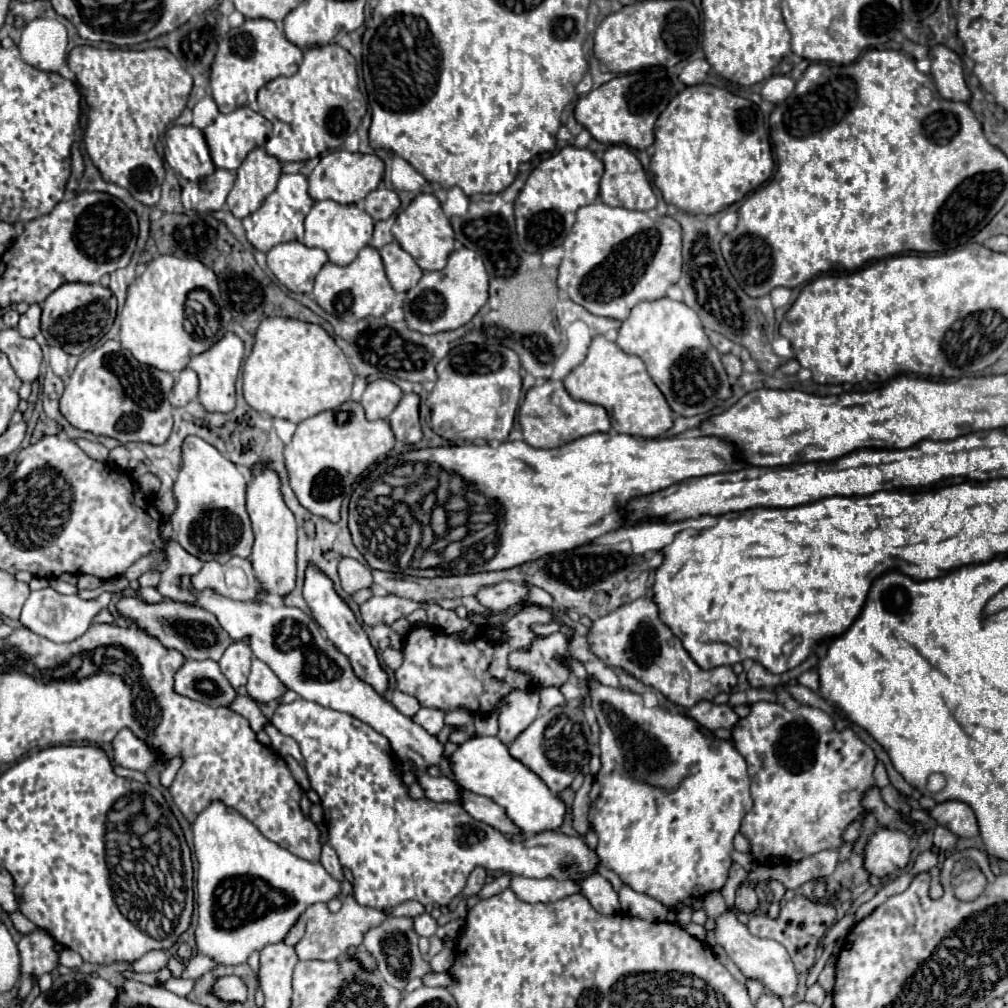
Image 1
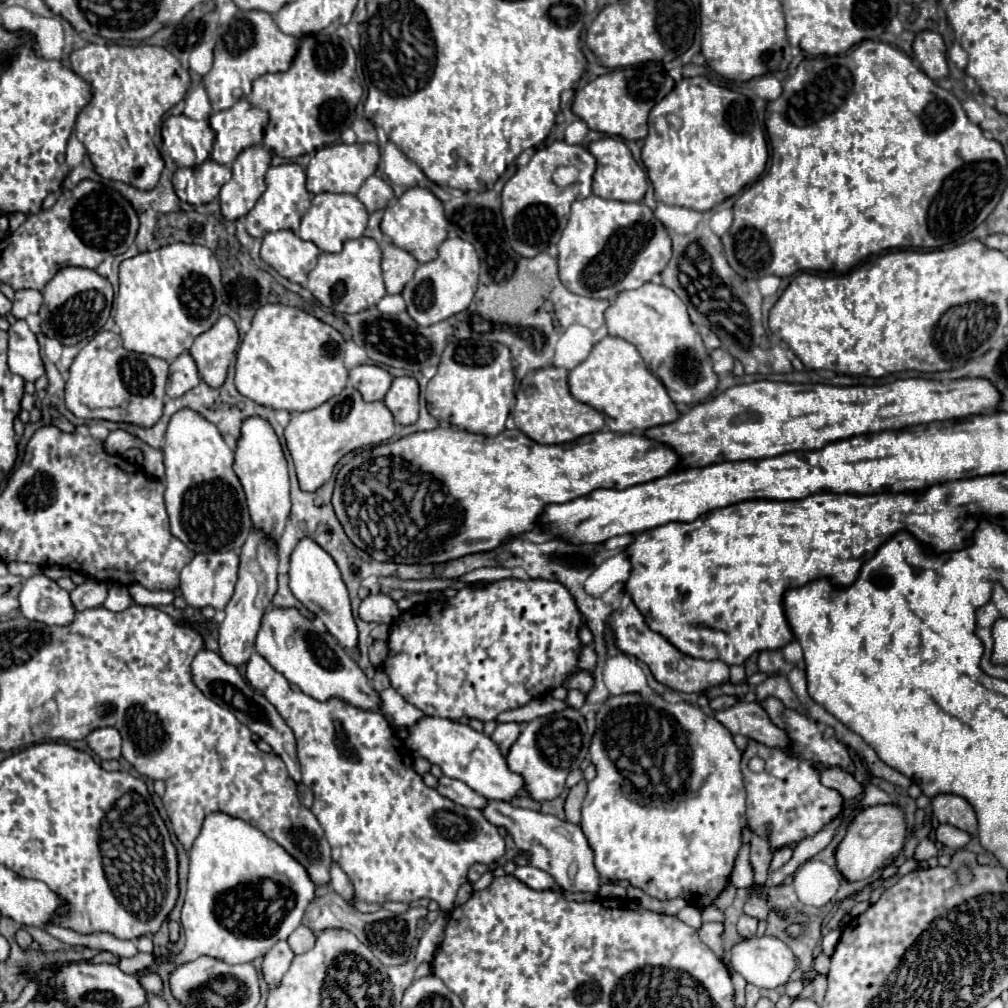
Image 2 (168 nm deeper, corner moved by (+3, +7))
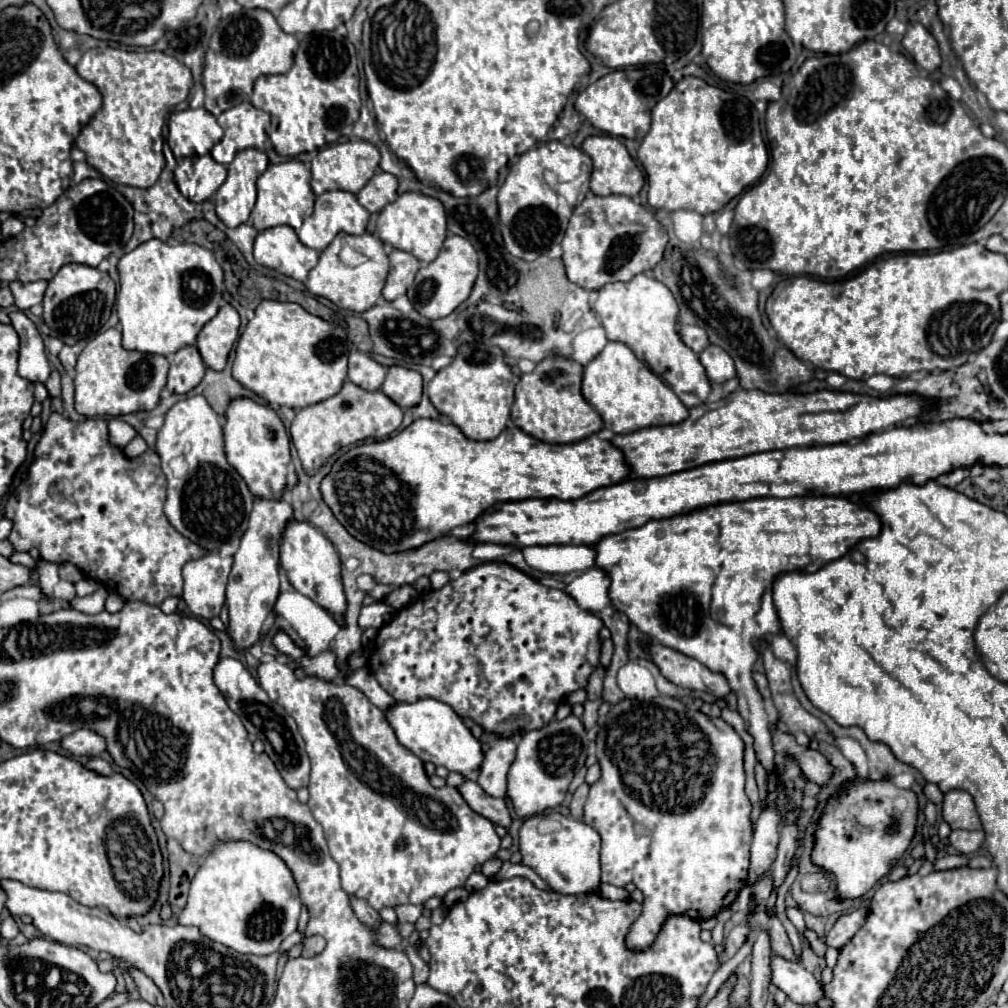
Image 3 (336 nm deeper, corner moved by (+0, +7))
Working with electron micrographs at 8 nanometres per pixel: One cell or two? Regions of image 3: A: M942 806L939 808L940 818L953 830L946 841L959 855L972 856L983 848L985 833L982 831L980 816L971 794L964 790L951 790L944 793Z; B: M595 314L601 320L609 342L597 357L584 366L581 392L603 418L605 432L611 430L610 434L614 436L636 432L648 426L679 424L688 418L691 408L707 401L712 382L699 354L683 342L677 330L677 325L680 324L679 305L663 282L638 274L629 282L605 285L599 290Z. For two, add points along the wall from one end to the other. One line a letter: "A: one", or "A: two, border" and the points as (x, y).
A: two, border (953, 829), (967, 829), (981, 830)
B: two, border (609, 341), (618, 340), (626, 343), (634, 354), (656, 373), (689, 409)

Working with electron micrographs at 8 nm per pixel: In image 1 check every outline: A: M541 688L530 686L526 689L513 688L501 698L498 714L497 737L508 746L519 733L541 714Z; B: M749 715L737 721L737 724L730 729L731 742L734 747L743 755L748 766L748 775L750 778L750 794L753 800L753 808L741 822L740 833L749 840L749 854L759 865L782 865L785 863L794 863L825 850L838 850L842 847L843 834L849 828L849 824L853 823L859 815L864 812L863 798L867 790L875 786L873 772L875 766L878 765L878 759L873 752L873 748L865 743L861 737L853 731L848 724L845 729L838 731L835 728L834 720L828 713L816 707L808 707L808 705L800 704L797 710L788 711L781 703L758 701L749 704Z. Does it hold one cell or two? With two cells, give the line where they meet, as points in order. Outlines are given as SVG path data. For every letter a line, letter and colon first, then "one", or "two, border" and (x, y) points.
A: one
B: one

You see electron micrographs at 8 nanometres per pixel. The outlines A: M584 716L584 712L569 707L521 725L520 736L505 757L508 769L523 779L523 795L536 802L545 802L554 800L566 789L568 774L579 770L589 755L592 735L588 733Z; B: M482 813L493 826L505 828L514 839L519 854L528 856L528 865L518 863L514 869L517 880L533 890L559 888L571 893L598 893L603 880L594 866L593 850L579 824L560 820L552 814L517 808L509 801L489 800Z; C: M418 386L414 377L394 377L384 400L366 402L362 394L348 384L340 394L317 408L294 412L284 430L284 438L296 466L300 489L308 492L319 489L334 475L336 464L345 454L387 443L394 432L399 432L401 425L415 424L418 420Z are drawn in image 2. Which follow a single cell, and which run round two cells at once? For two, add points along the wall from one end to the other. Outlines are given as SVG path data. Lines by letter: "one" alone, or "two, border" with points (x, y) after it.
A: one
B: two, border (528, 865), (545, 871), (552, 878), (556, 887)
C: two, border (383, 400), (391, 414), (398, 427)

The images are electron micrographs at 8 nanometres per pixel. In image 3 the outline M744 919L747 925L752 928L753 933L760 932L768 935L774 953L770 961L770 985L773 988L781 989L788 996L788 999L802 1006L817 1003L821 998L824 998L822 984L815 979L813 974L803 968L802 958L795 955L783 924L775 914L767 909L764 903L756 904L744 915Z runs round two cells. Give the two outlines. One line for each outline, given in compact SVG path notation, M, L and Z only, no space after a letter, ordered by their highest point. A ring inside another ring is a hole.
M758 903L744 915L744 919L753 933L767 933L773 953L790 959L793 962L802 962L802 958L795 955L791 942L779 918L767 909L764 903Z
M774 953L770 970L770 985L781 989L796 1004L805 1006L824 998L822 984L803 968L802 962L793 962Z

